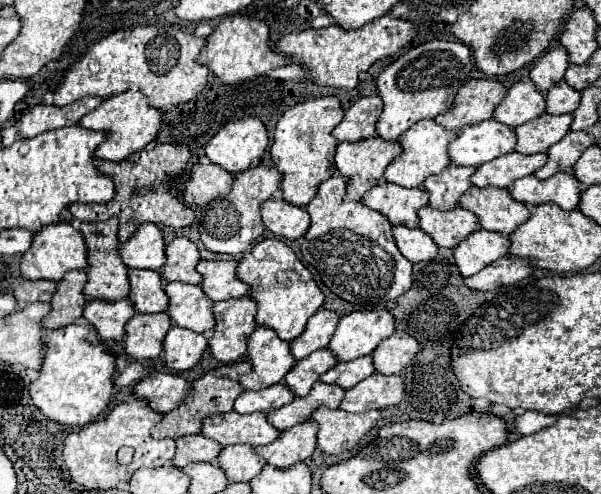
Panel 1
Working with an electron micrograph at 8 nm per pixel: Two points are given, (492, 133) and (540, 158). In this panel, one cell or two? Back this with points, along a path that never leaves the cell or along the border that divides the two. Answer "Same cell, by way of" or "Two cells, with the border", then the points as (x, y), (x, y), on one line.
Two cells, with the border (476, 168), (515, 150)

